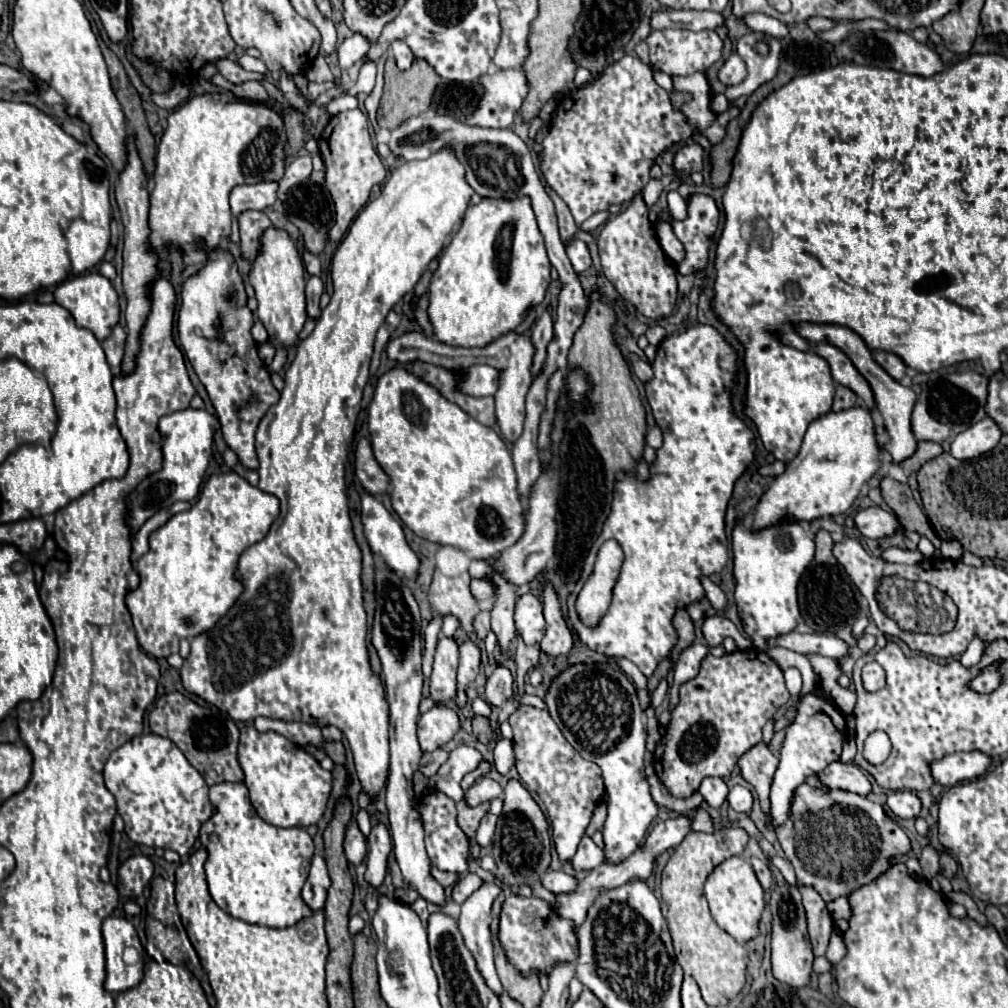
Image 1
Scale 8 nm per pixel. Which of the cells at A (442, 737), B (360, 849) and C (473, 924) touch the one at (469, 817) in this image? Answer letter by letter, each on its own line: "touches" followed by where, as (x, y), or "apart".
A: apart
B: apart
C: apart

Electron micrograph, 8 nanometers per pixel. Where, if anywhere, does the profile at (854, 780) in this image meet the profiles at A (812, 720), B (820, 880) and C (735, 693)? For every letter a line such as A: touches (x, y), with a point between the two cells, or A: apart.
A: touches (827, 765)
B: touches (844, 790)
C: apart

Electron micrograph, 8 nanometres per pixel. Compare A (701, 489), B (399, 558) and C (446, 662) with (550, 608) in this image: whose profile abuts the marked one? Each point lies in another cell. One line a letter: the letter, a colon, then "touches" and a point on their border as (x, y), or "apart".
A: touches (568, 623)
B: apart
C: apart

